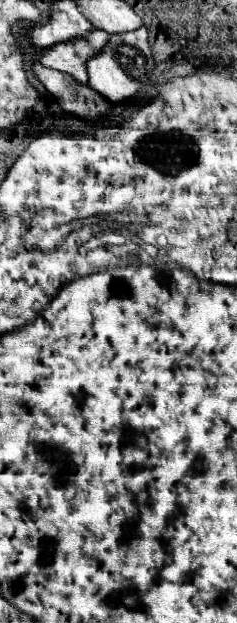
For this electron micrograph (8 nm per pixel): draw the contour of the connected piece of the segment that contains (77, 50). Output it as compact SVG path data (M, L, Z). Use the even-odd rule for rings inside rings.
M92 30L82 38L74 38L68 42L58 42L40 54L40 64L46 68L54 68L66 74L72 74L78 82L88 84L86 60L102 50L110 36L102 30Z

